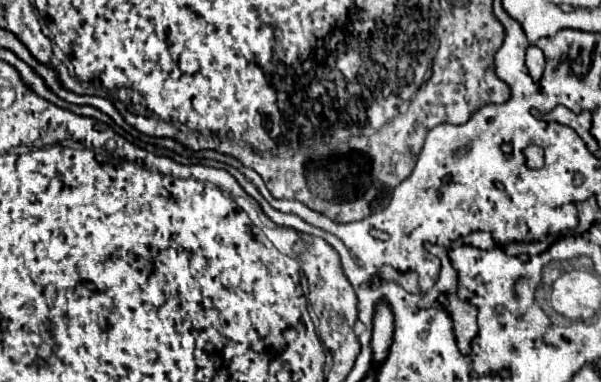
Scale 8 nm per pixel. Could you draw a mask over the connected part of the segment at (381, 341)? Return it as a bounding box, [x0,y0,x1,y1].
[372,305,392,365]

